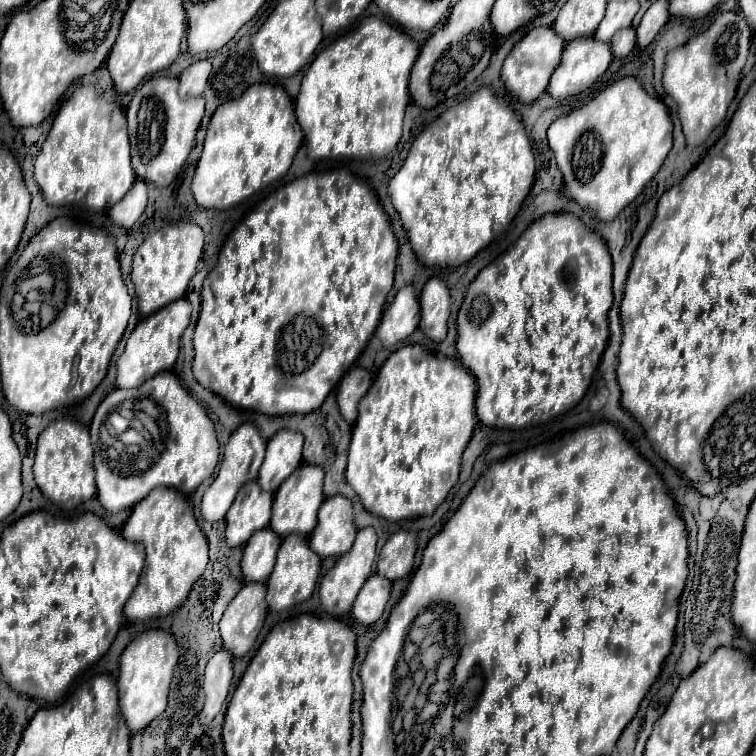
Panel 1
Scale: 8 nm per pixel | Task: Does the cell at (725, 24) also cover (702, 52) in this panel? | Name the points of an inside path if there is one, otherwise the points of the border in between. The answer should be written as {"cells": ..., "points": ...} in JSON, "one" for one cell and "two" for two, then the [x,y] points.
{"cells":"one","points":[[713,38]]}

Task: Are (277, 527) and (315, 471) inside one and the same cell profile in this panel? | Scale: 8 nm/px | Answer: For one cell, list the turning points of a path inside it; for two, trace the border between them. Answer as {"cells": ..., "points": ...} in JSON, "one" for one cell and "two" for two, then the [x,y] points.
{"cells":"one","points":[[288,522],[295,507]]}

